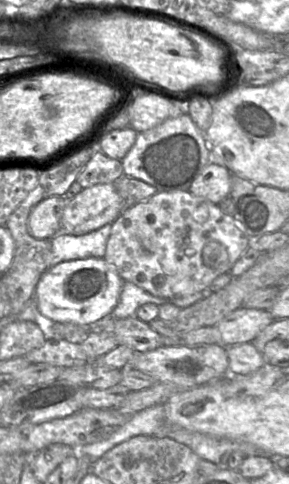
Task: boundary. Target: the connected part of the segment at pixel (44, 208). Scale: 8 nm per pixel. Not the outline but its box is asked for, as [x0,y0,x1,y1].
[28,196,67,239]

